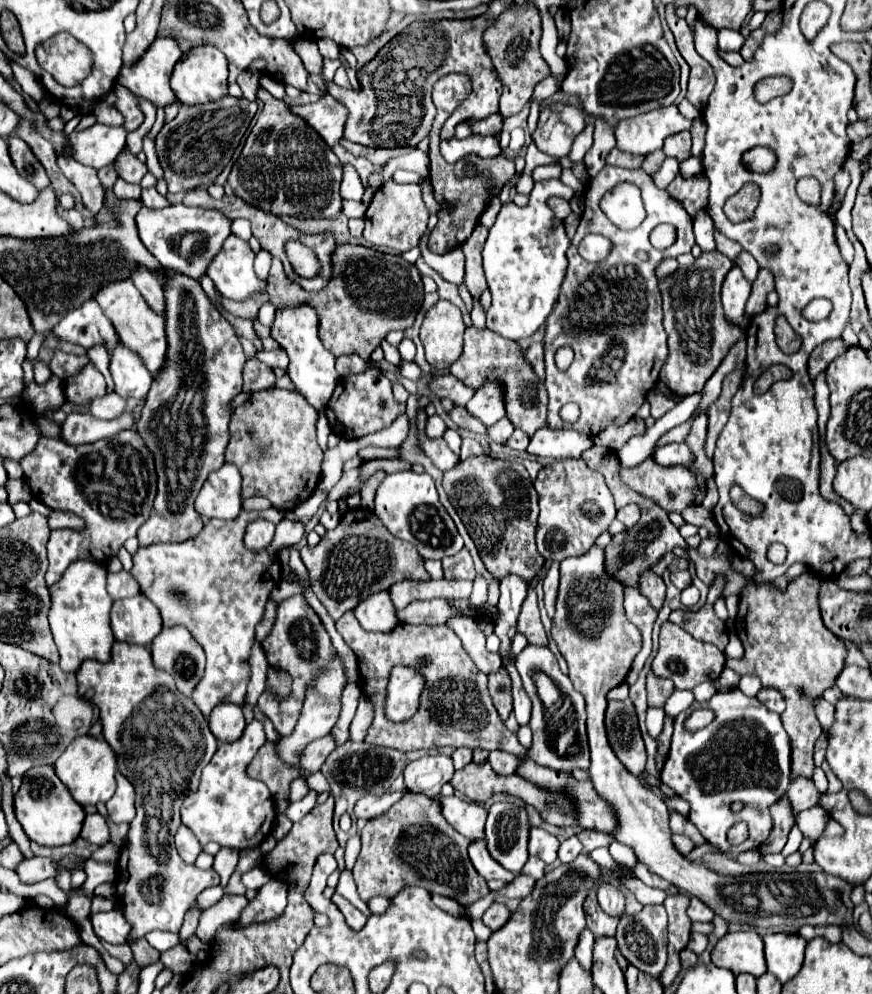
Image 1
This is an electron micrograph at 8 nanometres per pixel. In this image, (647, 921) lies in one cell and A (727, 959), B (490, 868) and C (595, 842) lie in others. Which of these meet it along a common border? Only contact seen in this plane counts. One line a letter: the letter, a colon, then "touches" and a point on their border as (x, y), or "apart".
A: apart
B: apart
C: apart

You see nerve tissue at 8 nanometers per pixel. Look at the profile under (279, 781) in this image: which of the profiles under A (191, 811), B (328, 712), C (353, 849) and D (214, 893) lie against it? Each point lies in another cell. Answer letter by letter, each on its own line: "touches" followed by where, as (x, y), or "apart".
A: touches (257, 778)
B: touches (282, 757)
C: apart
D: apart

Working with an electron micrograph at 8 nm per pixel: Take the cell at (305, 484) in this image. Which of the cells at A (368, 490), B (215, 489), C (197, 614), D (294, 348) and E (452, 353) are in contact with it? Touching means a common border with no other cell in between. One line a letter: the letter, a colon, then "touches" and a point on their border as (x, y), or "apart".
A: apart
B: touches (240, 474)
C: touches (278, 508)
D: touches (306, 401)
E: apart

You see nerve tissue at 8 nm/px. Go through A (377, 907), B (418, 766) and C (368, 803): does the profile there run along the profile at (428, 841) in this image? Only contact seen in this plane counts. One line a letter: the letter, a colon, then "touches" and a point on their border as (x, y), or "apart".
A: touches (379, 895)
B: touches (422, 794)
C: touches (386, 809)

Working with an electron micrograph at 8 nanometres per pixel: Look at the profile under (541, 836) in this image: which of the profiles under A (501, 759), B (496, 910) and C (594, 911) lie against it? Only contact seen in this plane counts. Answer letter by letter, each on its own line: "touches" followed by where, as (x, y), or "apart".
A: apart
B: apart
C: apart

